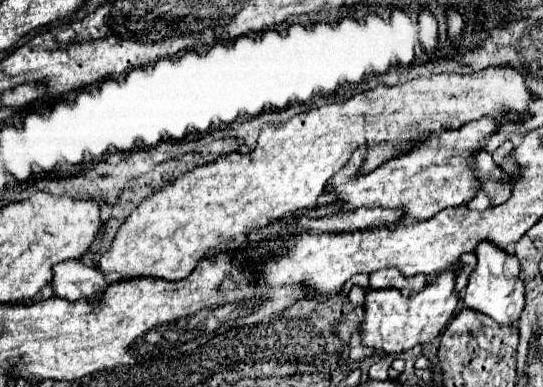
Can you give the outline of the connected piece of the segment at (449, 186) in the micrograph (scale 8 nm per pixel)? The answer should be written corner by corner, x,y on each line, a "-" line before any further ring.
481,118
463,124
457,130
447,130
437,138
423,140
415,150
383,162
369,174
359,174
365,158
365,150
357,150
337,176
331,178
327,194
335,194
343,208
401,208
409,222
421,222
433,218
437,212
453,206
467,204
477,190
481,180
473,172
473,158
485,148
487,136
499,132
493,118

